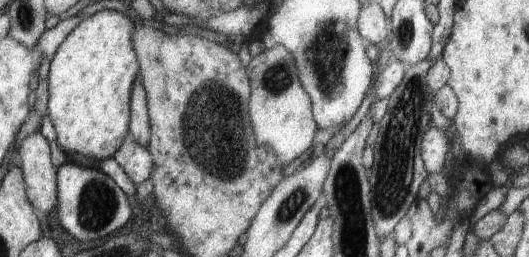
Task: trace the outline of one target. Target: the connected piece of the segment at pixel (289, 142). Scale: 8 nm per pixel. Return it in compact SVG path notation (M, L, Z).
M278 45L255 56L246 70L253 88L249 114L256 142L258 145L268 145L278 157L278 162L287 166L312 146L314 136L318 132L312 112L312 101L301 85L298 67L291 52Z

